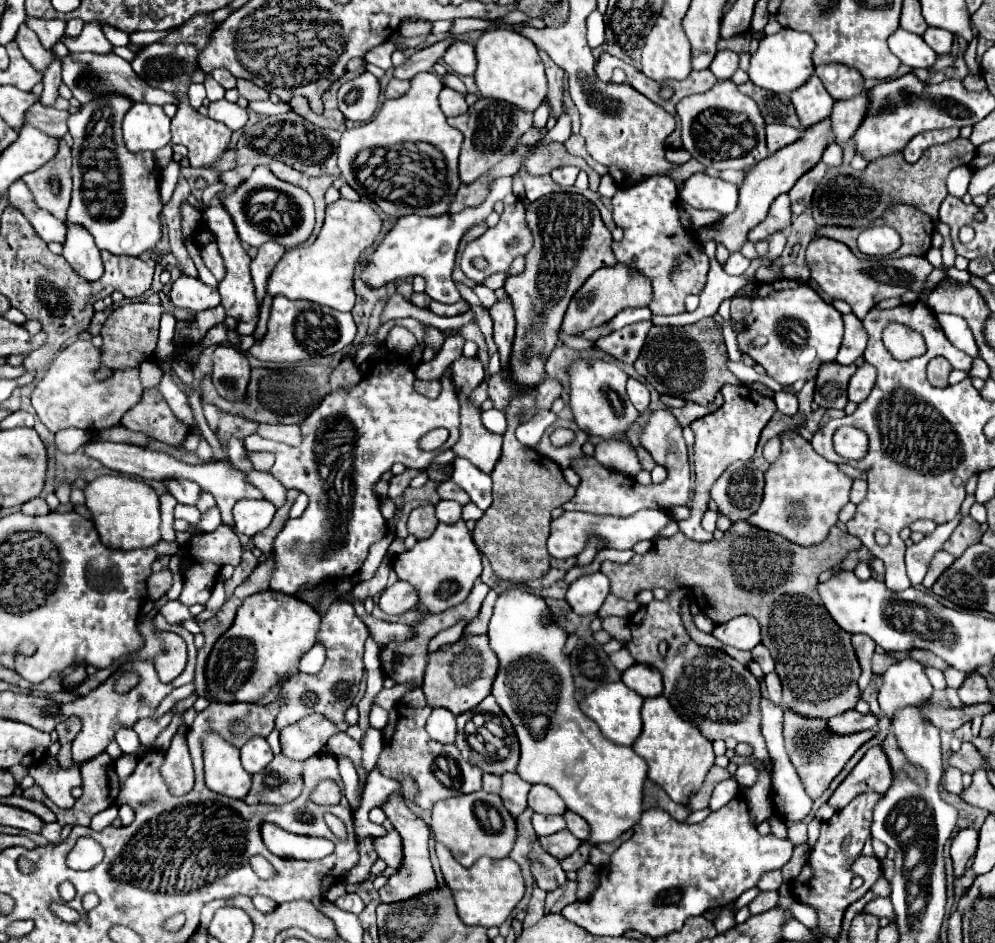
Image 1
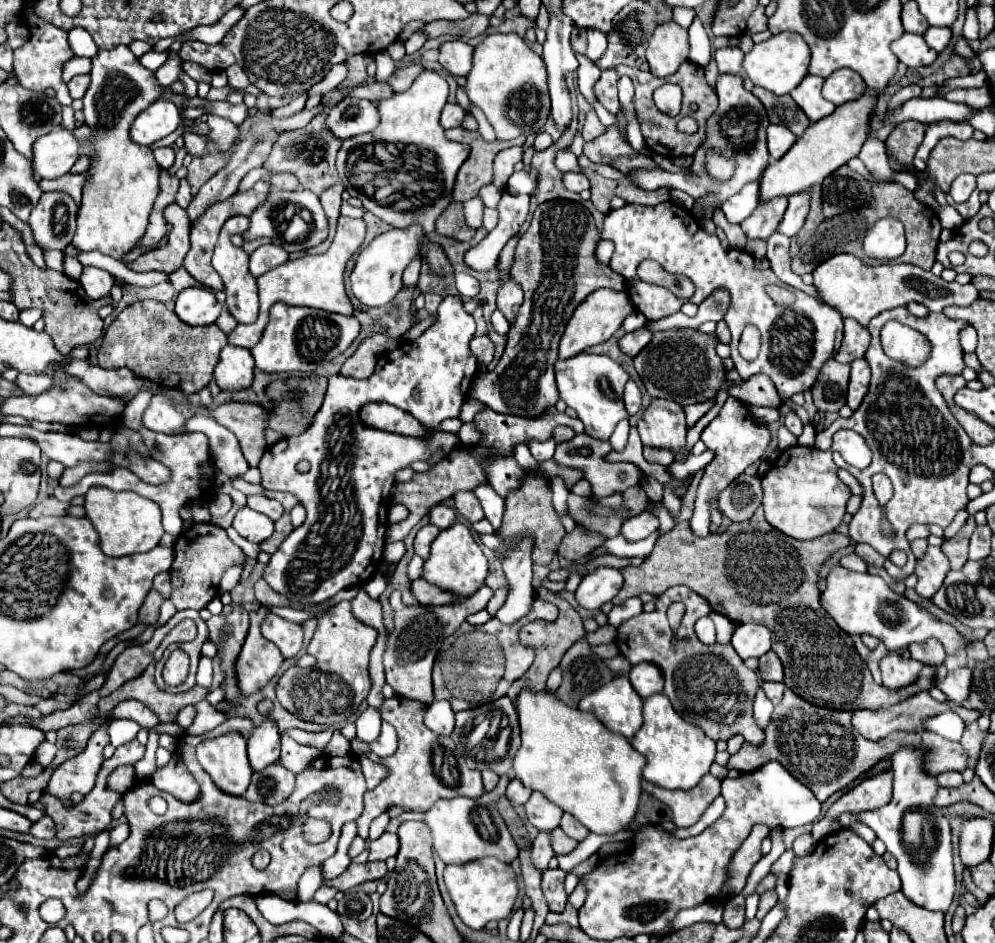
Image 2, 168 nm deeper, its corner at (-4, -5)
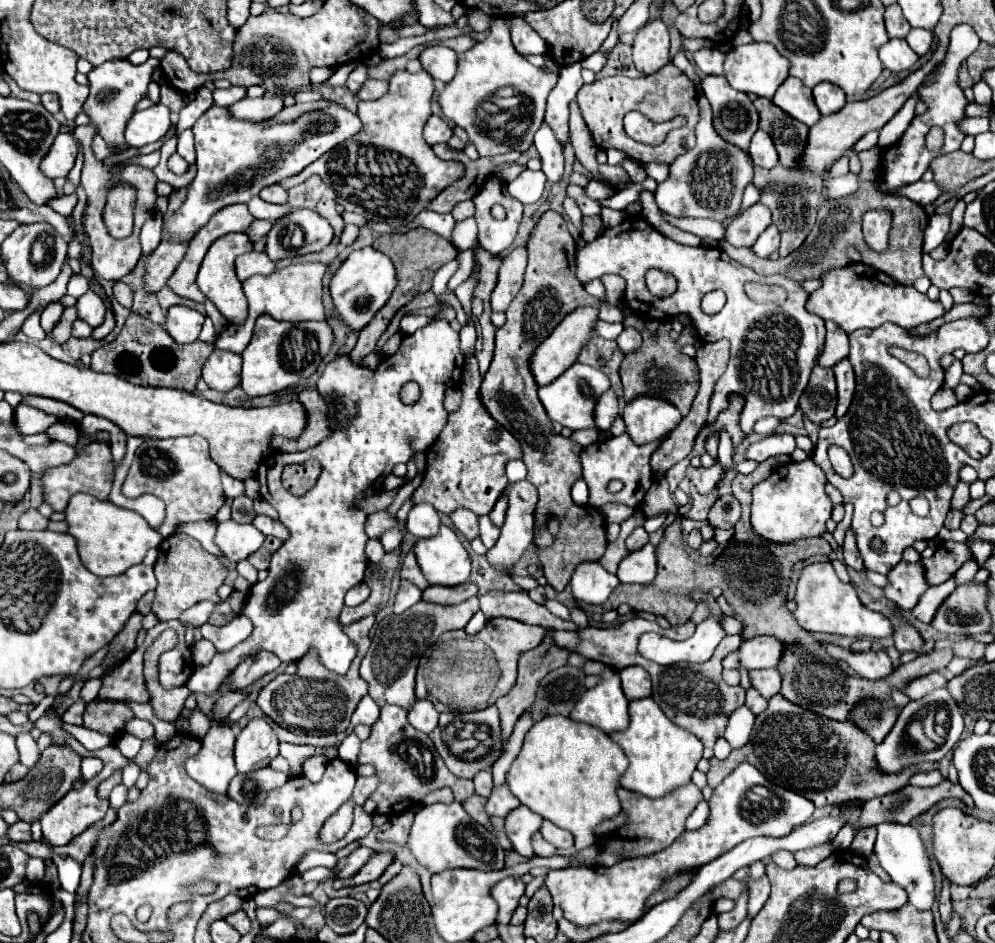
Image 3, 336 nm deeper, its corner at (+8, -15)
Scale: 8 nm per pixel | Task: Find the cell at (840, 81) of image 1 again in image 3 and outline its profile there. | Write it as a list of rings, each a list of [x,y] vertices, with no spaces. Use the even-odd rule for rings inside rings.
[[[820,83],[814,87],[814,101],[822,115],[830,115],[846,105],[846,95],[840,87],[832,83]]]

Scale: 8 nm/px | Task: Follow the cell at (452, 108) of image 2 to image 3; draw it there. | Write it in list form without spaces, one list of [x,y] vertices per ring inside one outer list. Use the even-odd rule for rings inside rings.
[[[432,115],[426,121],[424,127],[424,139],[428,145],[436,145],[436,143],[446,143],[452,137],[452,129],[448,127],[448,123],[436,115]]]

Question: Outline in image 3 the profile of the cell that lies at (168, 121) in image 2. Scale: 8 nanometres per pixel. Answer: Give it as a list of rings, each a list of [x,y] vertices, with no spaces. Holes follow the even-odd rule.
[[[158,103],[144,111],[136,111],[126,125],[124,137],[130,147],[144,147],[160,141],[168,133],[170,125],[170,109]]]

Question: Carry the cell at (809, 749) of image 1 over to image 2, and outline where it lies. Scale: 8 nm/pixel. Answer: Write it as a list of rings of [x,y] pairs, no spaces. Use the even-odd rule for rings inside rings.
[[[786,689],[782,701],[776,705],[772,723],[764,729],[766,741],[762,747],[754,747],[750,743],[744,743],[736,755],[730,757],[728,769],[738,769],[742,773],[756,771],[760,765],[768,763],[770,759],[780,761],[800,783],[804,783],[818,801],[826,801],[832,793],[844,789],[850,785],[856,777],[860,777],[864,771],[868,771],[874,763],[878,763],[882,757],[890,757],[900,745],[912,745],[912,747],[926,747],[926,771],[940,775],[944,771],[964,771],[968,767],[968,753],[960,743],[952,743],[936,733],[920,731],[920,733],[908,733],[908,731],[894,731],[888,737],[880,741],[868,741],[856,729],[852,729],[850,713],[848,711],[832,711],[824,707],[816,707],[790,689]]]

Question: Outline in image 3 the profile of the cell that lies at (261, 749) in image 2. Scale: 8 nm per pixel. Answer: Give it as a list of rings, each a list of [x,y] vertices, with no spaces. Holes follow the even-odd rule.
[[[252,719],[236,739],[236,769],[250,773],[266,767],[278,755],[278,737],[266,719]]]

